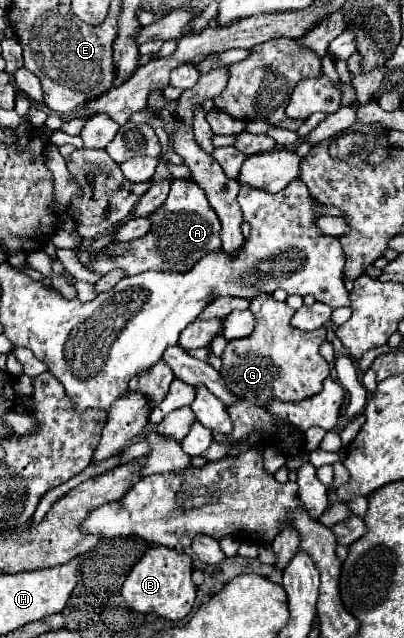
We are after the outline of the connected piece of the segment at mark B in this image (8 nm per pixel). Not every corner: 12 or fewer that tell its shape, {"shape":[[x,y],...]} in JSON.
{"shape":[[150,548],[120,594],[142,614],[192,612],[192,558]]}

